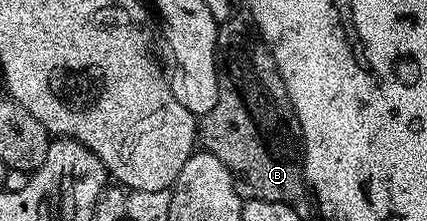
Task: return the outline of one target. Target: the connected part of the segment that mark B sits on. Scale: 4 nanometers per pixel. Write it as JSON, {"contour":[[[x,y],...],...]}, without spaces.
{"contour":[[[233,17],[217,26],[214,79],[218,85],[218,105],[214,105],[214,109],[210,109],[210,113],[199,120],[198,139],[202,144],[203,150],[209,151],[214,157],[218,157],[218,161],[222,161],[222,165],[226,165],[226,169],[230,169],[232,179],[236,182],[236,191],[240,194],[241,200],[257,199],[258,201],[278,201],[279,203],[295,204],[297,202],[296,199],[302,198],[304,191],[306,192],[306,178],[304,176],[306,152],[300,133],[300,118],[296,116],[296,110],[292,107],[288,90],[278,73],[278,65],[272,56],[272,50],[269,49],[268,44],[265,43],[255,26],[247,18],[244,18],[245,20],[240,18]]]}

